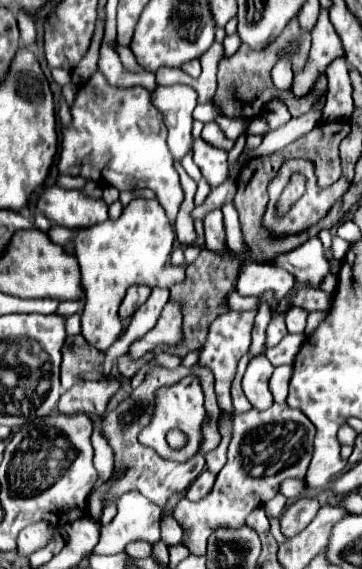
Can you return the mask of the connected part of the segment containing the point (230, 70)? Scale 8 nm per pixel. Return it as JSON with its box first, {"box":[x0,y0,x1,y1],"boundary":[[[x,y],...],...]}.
{"box":[213,16,328,118],"boundary":[[[297,16],[285,26],[283,34],[279,34],[279,38],[275,42],[271,42],[267,48],[255,52],[251,50],[249,46],[239,46],[239,50],[231,56],[231,58],[223,58],[219,62],[219,70],[217,70],[217,92],[213,96],[213,104],[215,108],[219,110],[221,116],[231,116],[231,118],[239,118],[239,116],[251,116],[253,110],[261,110],[265,104],[267,104],[267,97],[270,97],[271,100],[277,98],[281,100],[288,108],[292,117],[301,116],[307,113],[311,108],[318,102],[318,100],[327,93],[325,88],[328,84],[327,78],[325,75],[322,75],[315,82],[315,86],[310,95],[302,98],[296,98],[293,94],[293,90],[277,90],[271,82],[271,68],[275,66],[277,62],[277,56],[279,52],[289,44],[289,38],[293,38],[295,34],[293,32],[303,32],[303,50],[299,50],[293,58],[293,66],[295,70],[303,70],[303,62],[307,62],[307,54],[309,54],[309,48],[311,48],[311,36],[307,30],[303,30],[299,26],[299,20]]]}

